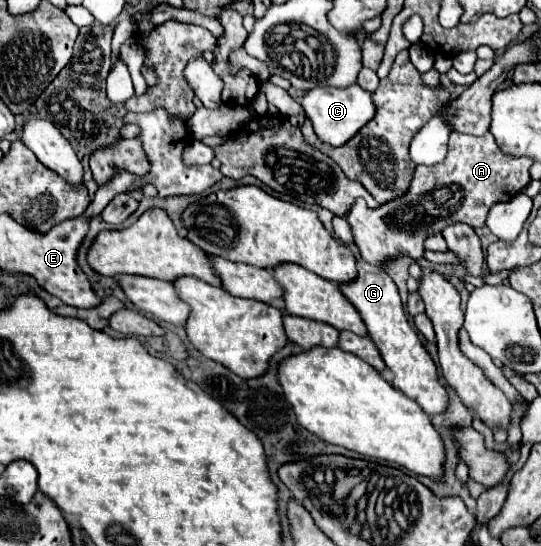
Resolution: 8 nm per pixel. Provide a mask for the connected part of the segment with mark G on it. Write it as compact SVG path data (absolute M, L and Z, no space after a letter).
M358 260L356 266L358 266L356 280L352 280L348 284L338 284L338 288L362 316L362 322L366 324L370 340L378 346L382 360L394 374L392 384L398 390L402 390L406 396L416 400L426 414L444 412L448 406L448 394L446 394L444 386L440 386L440 382L438 382L436 366L434 366L430 354L422 346L418 334L408 324L408 318L404 314L400 294L398 294L394 280L382 268L366 264L364 260Z

